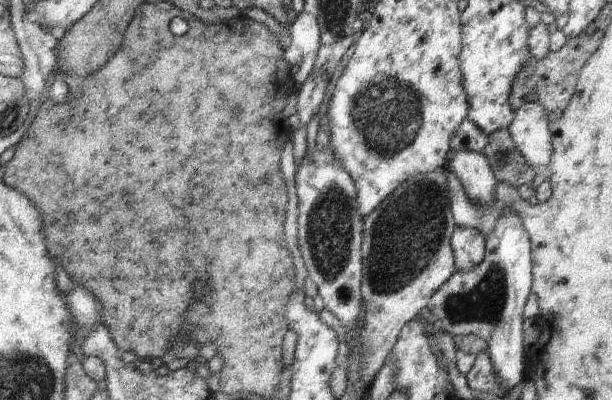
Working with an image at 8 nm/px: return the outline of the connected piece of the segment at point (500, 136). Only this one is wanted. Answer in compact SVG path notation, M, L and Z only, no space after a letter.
M508 127L489 134L487 145L481 150L481 154L487 158L491 171L499 182L520 188L531 184L535 177L533 168L529 167L512 140Z

